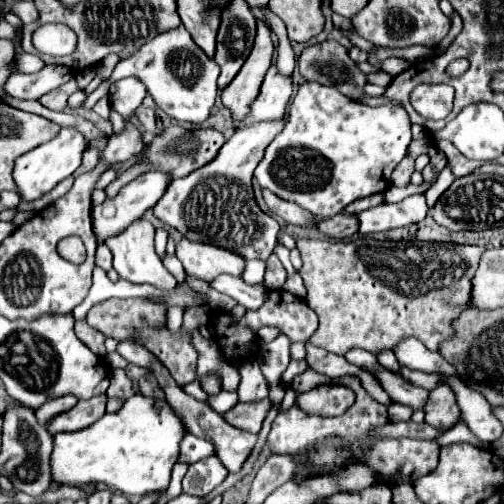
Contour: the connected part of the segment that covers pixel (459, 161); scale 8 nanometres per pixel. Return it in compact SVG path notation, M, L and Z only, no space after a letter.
M435 139L435 143L437 143L437 149L441 149L441 151L447 155L447 161L449 161L449 165L451 165L451 169L453 169L453 173L455 173L457 177L469 175L475 167L481 165L481 161L471 161L471 159L463 157L463 155L457 151L457 147L455 147L453 143L449 143L449 141Z

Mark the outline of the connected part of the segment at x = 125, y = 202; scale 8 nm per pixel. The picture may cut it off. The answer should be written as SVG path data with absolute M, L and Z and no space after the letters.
M149 171L149 173L139 175L139 177L133 179L131 183L127 183L127 185L121 189L121 193L117 193L117 197L107 199L107 201L101 203L101 205L95 205L91 217L93 217L93 233L95 233L97 243L103 243L103 241L107 241L107 239L113 237L113 235L123 233L123 229L127 229L133 221L141 219L143 213L145 213L147 209L151 209L151 207L159 201L159 197L161 197L163 191L167 189L169 181L171 181L171 179L167 179L165 173Z

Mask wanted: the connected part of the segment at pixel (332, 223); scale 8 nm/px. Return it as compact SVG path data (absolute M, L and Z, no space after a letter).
M337 213L335 217L323 219L317 223L317 229L329 237L335 239L347 239L353 233L357 233L357 221L353 215L345 215L345 213Z

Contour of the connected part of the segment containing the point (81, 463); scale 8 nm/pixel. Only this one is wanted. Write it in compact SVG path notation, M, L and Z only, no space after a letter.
M133 395L121 411L103 415L97 423L53 437L51 481L55 485L97 485L105 483L127 495L147 495L165 491L171 469L179 457L179 441L185 433L183 423L163 399Z

